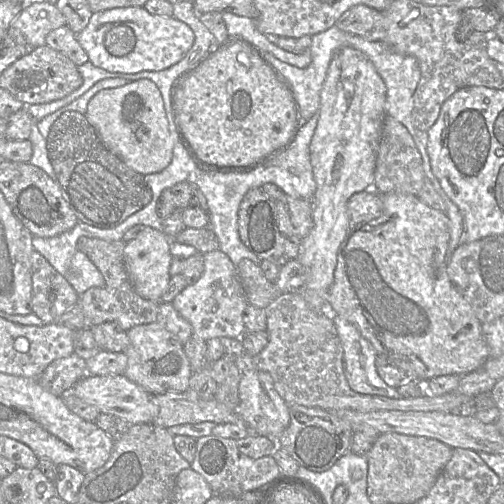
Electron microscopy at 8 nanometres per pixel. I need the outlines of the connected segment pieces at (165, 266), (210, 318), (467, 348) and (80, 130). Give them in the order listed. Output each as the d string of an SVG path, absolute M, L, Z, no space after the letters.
M144 227L136 238L125 245L123 256L129 280L136 293L144 299L160 302L168 286L172 261L170 239L163 231Z
M222 251L204 254L204 272L193 284L188 284L171 301L178 313L192 326L193 334L203 340L220 337L241 338L245 326L243 312L248 304L241 284L238 266Z
M380 194L383 202L382 215L364 225L352 225L338 250L338 261L332 285L326 292L327 311L338 315L352 323L375 348L378 354L386 356L388 361L403 370L409 379L416 379L422 383L442 375L466 375L481 367L489 358L488 345L483 337L482 323L475 316L469 302L453 285L448 273L447 251L450 240L450 221L446 213L435 210L424 204L417 196L408 194Z
M66 111L60 115L60 117L52 124L48 137L46 140L46 149L48 158L53 167L55 180L58 182L64 196L66 197L67 202L69 203L71 209L75 213L76 217L80 222L92 225L101 229L114 228L121 224L132 214L140 211L144 208L152 199L152 190L146 184L144 180L144 175L137 173L136 171L129 168L119 157L110 152L101 142L98 137L94 127L89 123L86 116L76 111Z

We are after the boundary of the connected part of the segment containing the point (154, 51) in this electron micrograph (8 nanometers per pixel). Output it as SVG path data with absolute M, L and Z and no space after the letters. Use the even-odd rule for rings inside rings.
M119 7L92 14L87 26L76 38L96 67L112 73L134 74L142 71L161 71L178 63L194 43L194 32L173 16L150 14L144 7Z

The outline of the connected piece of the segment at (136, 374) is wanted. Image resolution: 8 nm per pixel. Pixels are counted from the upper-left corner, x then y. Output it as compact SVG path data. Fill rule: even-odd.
M160 323L140 324L127 330L129 344L124 352L127 366L123 375L143 387L151 394L183 392L189 387L193 374L184 345Z

